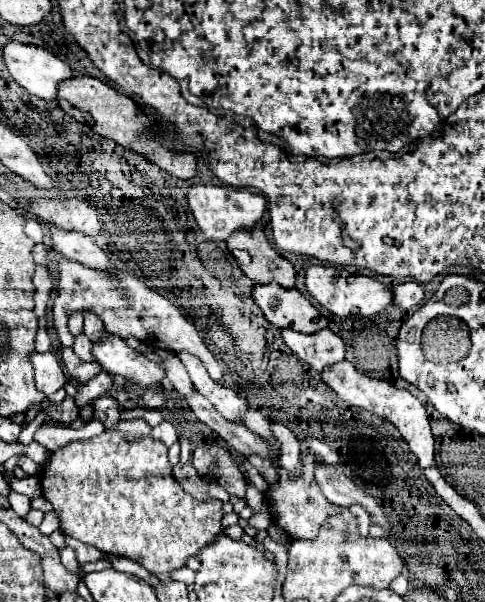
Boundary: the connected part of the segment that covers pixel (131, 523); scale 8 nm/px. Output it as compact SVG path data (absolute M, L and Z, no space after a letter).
M106 429L102 435L88 441L72 441L58 451L52 451L40 473L42 493L60 515L62 531L82 543L98 547L106 555L126 557L148 569L160 581L170 581L174 569L186 567L190 555L196 555L206 545L214 543L222 533L222 501L200 501L186 493L180 481L172 475L168 447L152 437L128 441L118 429Z

